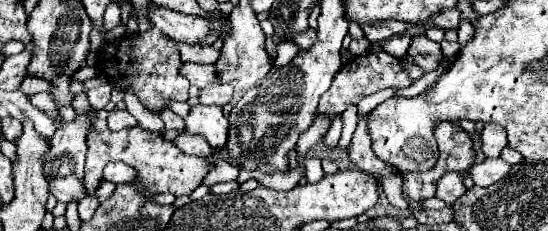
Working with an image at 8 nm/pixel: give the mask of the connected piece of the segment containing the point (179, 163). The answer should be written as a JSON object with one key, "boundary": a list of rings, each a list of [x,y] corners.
{"boundary":[[[140,126],[136,128],[124,128],[120,132],[104,130],[104,132],[88,132],[88,152],[86,152],[86,174],[84,174],[84,186],[90,192],[96,190],[96,186],[102,180],[102,170],[108,162],[126,162],[136,170],[136,184],[144,194],[172,194],[172,196],[186,196],[194,188],[202,184],[202,178],[208,174],[210,164],[196,156],[186,156],[180,152],[172,142],[168,142],[162,134],[148,132]]]}

